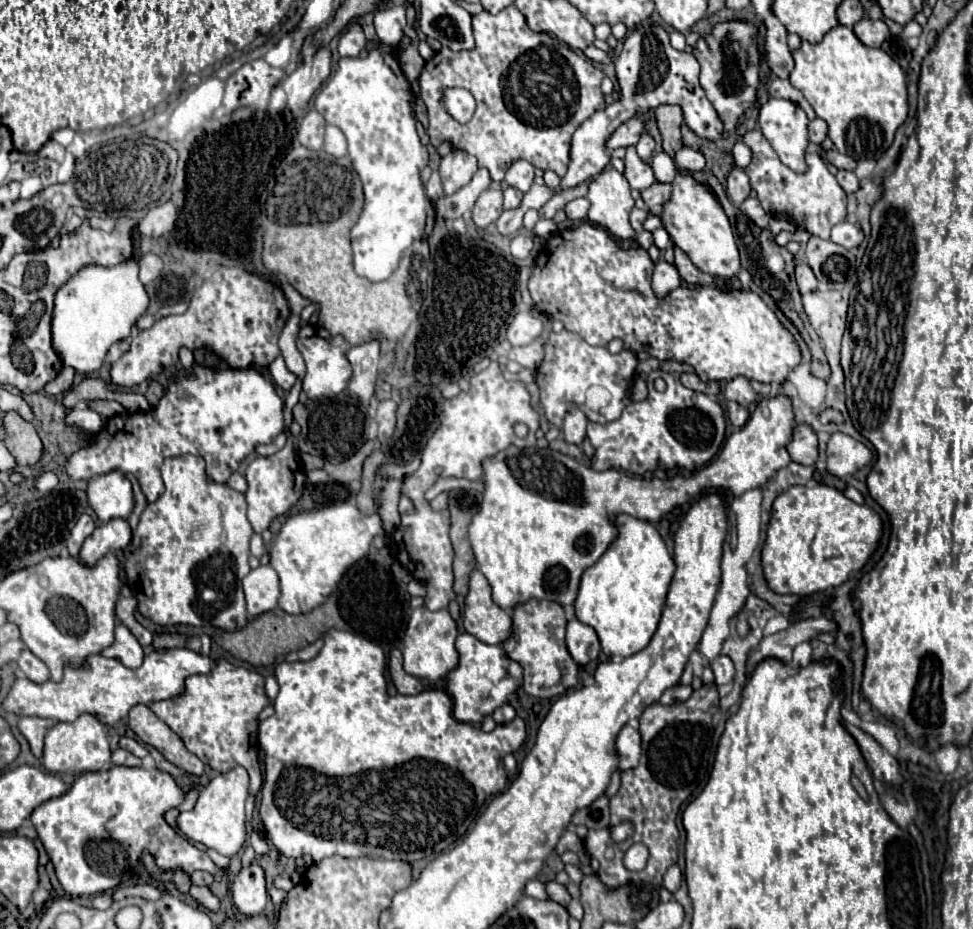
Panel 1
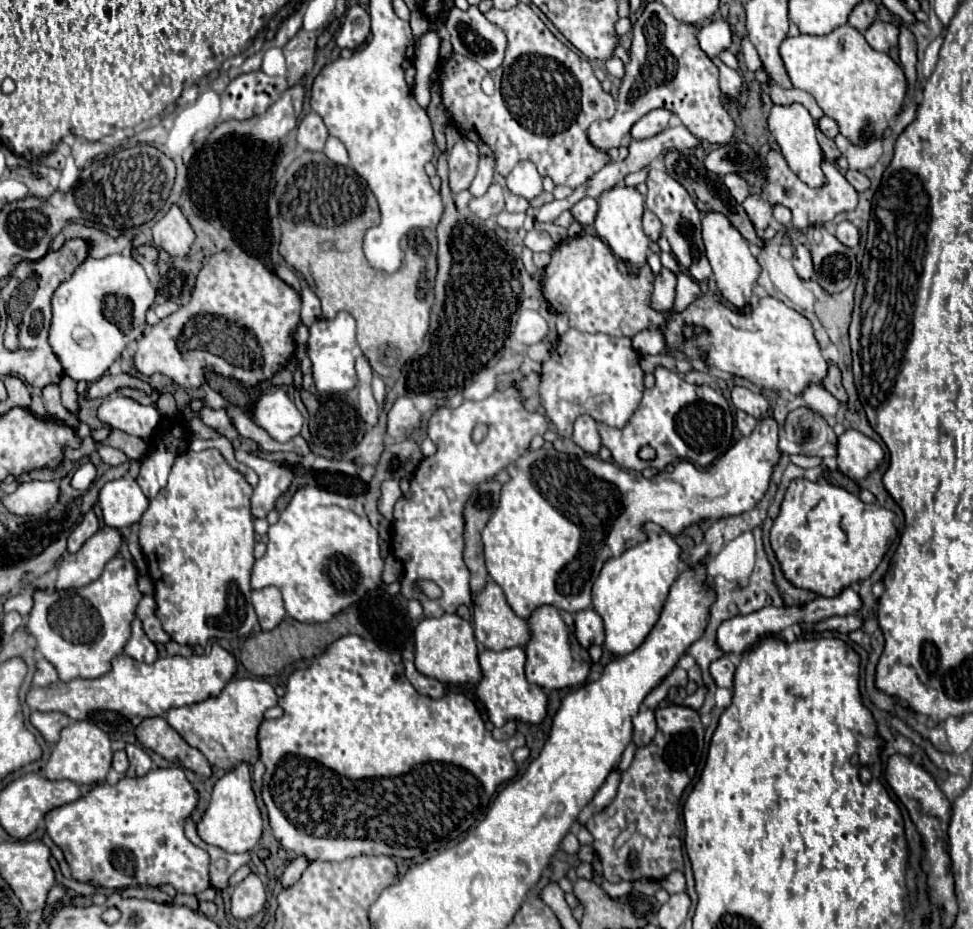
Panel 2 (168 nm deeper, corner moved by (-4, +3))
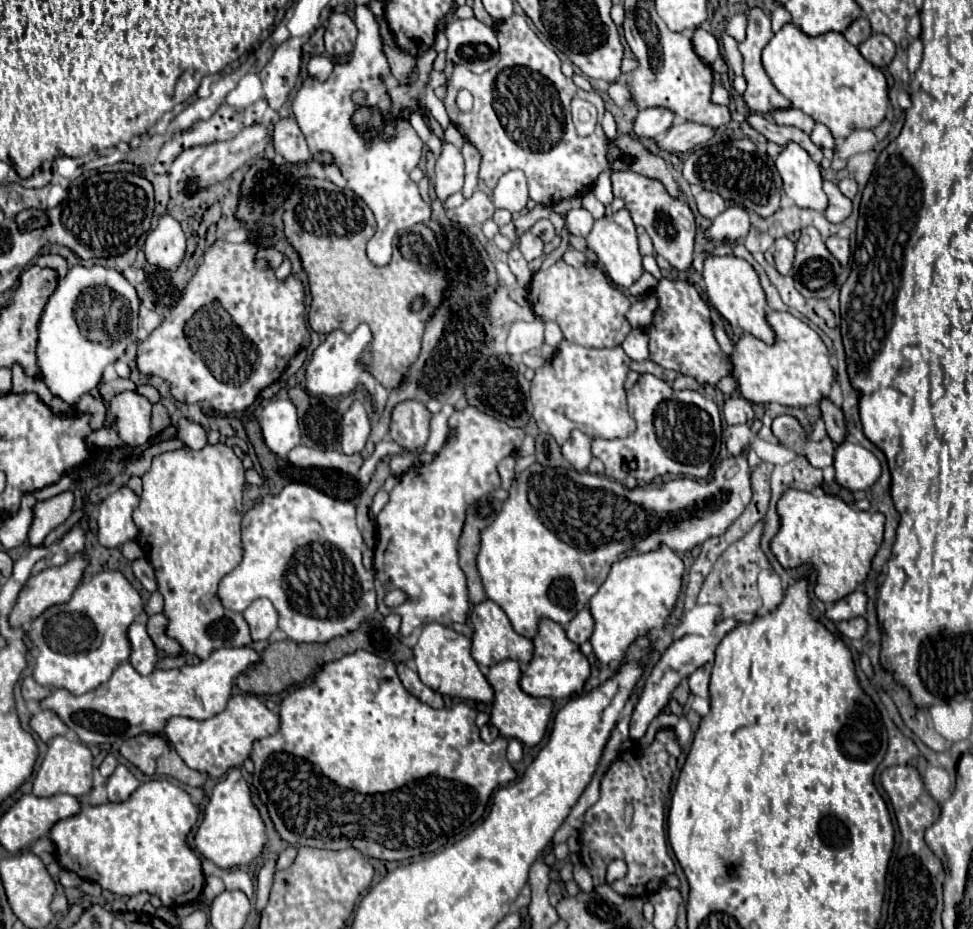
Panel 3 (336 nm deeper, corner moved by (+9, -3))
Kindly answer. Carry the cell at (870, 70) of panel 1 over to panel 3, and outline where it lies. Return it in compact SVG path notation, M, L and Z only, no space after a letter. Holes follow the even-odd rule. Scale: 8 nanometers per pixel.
M786 23L778 33L774 33L770 43L764 47L762 63L776 89L786 99L790 99L796 109L810 115L816 123L824 123L836 139L838 137L844 139L856 129L874 129L886 117L888 91L886 91L884 73L878 67L872 67L872 63L868 63L860 55L858 47L850 45L842 33L830 31L818 37L810 37L804 35L794 23Z

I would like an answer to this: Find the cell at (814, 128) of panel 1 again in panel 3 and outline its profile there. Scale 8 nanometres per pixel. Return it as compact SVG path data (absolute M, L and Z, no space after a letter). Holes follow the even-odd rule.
M818 123L816 127L814 127L814 131L810 133L810 139L818 145L818 147L824 147L824 149L834 149L834 135L830 133L830 129L826 127L826 125L822 125L822 123Z

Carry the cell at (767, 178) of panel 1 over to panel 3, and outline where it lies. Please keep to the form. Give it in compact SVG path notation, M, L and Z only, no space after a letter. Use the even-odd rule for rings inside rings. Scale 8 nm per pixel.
M824 183L824 191L828 193L828 209L824 211L826 219L832 223L842 223L850 213L852 213L852 201L842 195L838 185L834 183Z

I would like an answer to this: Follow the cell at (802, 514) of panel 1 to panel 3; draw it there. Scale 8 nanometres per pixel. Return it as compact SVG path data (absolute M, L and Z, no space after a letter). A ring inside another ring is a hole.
M818 487L811 492L786 491L778 501L778 515L780 531L772 539L772 553L782 567L794 567L794 563L814 563L820 573L814 593L826 605L844 599L868 577L872 559L884 535L882 513L854 509Z

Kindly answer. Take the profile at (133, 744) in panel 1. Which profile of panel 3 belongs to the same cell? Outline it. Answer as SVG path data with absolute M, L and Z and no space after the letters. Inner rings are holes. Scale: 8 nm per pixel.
M118 765L116 771L108 777L108 801L110 803L126 801L138 789L138 785L140 785L138 779L124 765Z

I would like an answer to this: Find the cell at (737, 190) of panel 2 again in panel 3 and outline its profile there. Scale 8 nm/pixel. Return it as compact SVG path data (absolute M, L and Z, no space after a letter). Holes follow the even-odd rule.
M700 191L696 195L696 205L698 205L698 213L706 219L714 219L726 209L726 201L712 191Z

